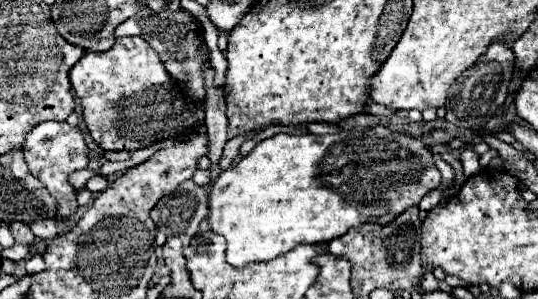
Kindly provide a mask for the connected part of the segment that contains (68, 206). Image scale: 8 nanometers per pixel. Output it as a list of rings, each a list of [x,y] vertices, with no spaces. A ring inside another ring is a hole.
[[[41,122],[39,126],[33,126],[27,132],[23,152],[31,174],[39,178],[47,186],[51,196],[57,200],[57,216],[59,218],[73,216],[79,210],[79,204],[77,204],[77,192],[67,178],[69,174],[89,166],[89,148],[85,144],[81,130],[77,126],[69,126],[67,122]]]

